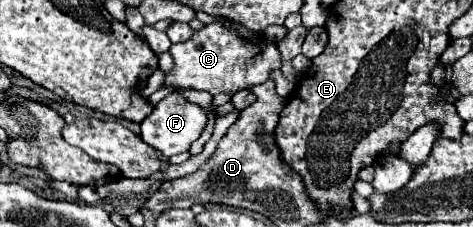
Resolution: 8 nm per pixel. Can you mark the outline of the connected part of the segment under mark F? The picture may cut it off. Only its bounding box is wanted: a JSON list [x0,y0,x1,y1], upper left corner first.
[140,93,208,157]

